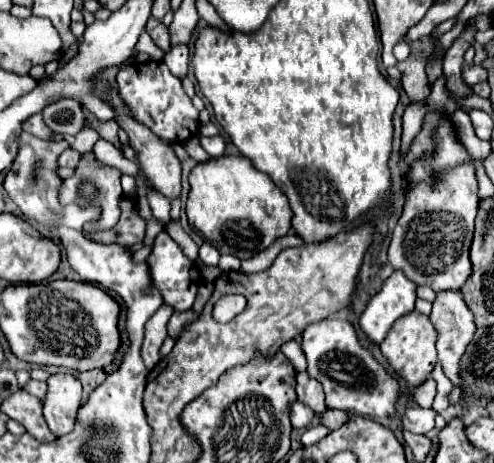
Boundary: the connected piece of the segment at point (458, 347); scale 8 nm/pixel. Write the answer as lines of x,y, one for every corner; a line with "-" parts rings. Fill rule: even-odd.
438,292
432,302
430,320
438,332
438,362
454,386
460,386
458,362
476,330
472,312
464,304
460,292

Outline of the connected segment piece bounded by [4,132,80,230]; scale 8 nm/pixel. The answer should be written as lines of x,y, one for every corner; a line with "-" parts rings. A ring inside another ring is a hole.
24,132
20,136
18,156
16,156
12,168
8,170
6,178
4,178
4,190
8,192
8,196
14,200
14,204
22,210
22,214
28,220
38,222
38,224
42,224
46,228
54,228
56,224
60,224
60,226
80,230
80,220
76,220
78,210
60,204
62,178
58,176
58,158
66,148
68,148
66,140
62,140
62,142
40,140
40,138
32,136
32,134

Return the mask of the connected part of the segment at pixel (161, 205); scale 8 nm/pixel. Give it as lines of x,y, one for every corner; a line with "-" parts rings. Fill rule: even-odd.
151,190
147,193
147,199
150,210
152,210
152,216
156,220
160,220
162,224
166,224
170,220
170,202
168,202
168,198
164,198
162,194

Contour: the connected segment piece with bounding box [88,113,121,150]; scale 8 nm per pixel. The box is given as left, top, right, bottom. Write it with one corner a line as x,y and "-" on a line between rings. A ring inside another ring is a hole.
89,113
88,120
90,127
95,130
101,138
112,142
119,150
121,150
121,143
118,138
119,126
114,119
108,122
100,122
93,113

